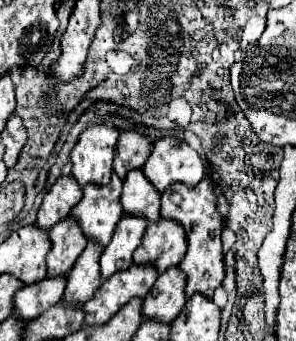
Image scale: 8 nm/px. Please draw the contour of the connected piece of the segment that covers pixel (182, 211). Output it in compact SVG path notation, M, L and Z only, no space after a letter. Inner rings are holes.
M209 173L199 185L187 187L187 185L171 185L171 189L165 189L161 195L161 217L173 219L183 225L187 233L187 253L183 261L179 263L179 269L187 273L187 295L203 293L207 297L213 297L213 291L223 283L225 279L225 263L223 263L223 245L221 245L221 233L223 233L223 219L217 207L217 193L215 193L215 179ZM171 195L181 197L181 201L171 201Z

